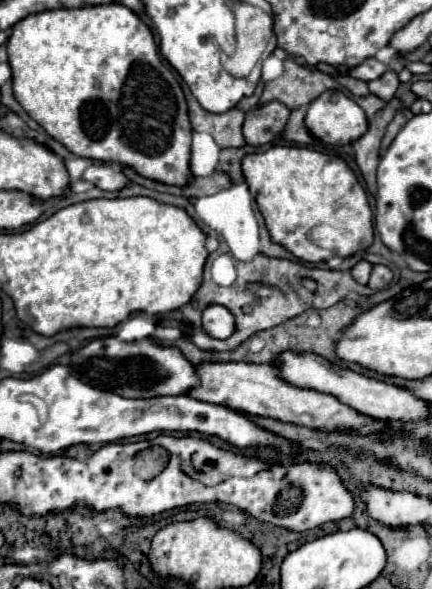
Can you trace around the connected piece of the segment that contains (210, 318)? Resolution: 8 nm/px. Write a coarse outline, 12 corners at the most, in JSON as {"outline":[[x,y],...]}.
{"outline":[[222,305],[202,311],[210,337],[226,339],[234,331],[232,313]]}

